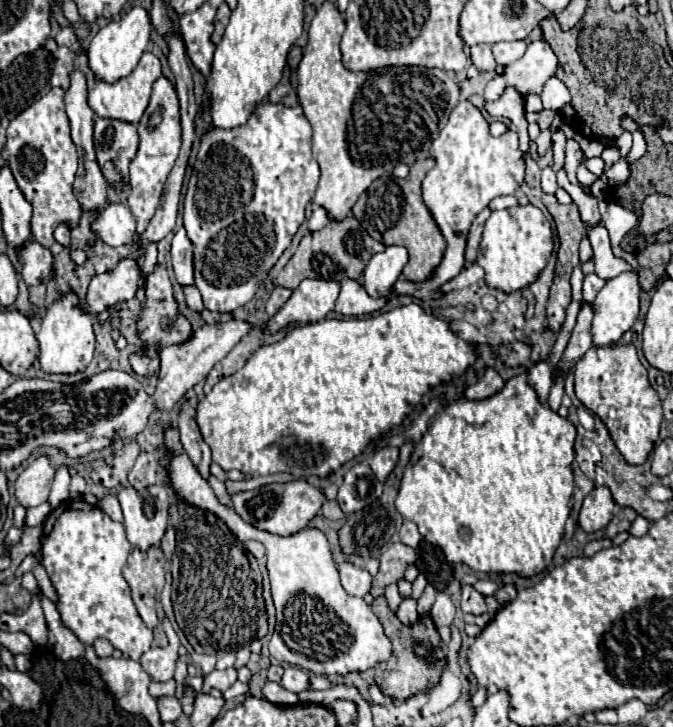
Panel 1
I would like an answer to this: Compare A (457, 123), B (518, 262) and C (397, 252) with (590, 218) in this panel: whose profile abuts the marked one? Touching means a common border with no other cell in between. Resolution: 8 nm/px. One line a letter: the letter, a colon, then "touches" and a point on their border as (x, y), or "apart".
A: apart
B: apart
C: apart

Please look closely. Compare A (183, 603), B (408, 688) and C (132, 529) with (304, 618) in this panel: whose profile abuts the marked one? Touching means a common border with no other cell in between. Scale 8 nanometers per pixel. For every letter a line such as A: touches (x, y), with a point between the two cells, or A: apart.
A: touches (214, 515)
B: touches (385, 635)
C: touches (170, 489)

